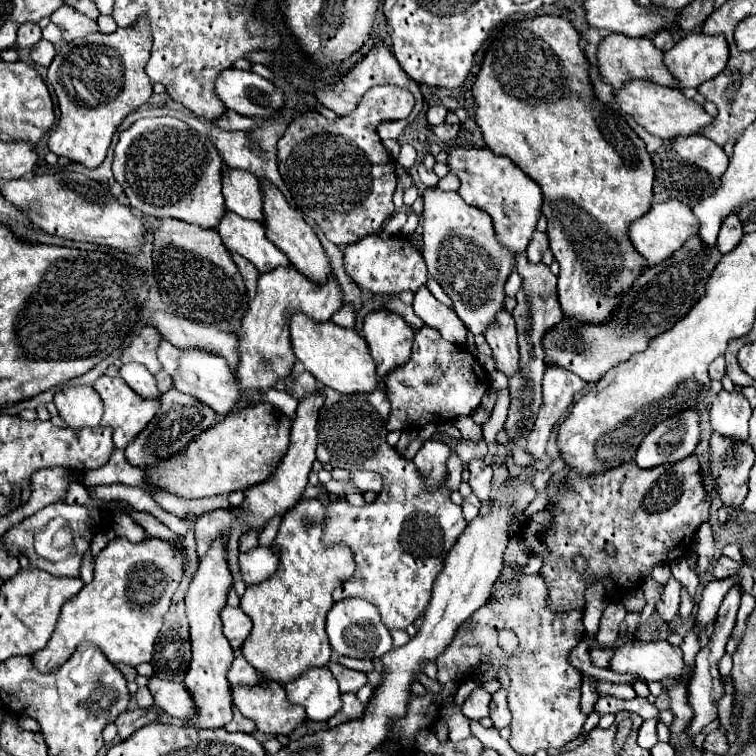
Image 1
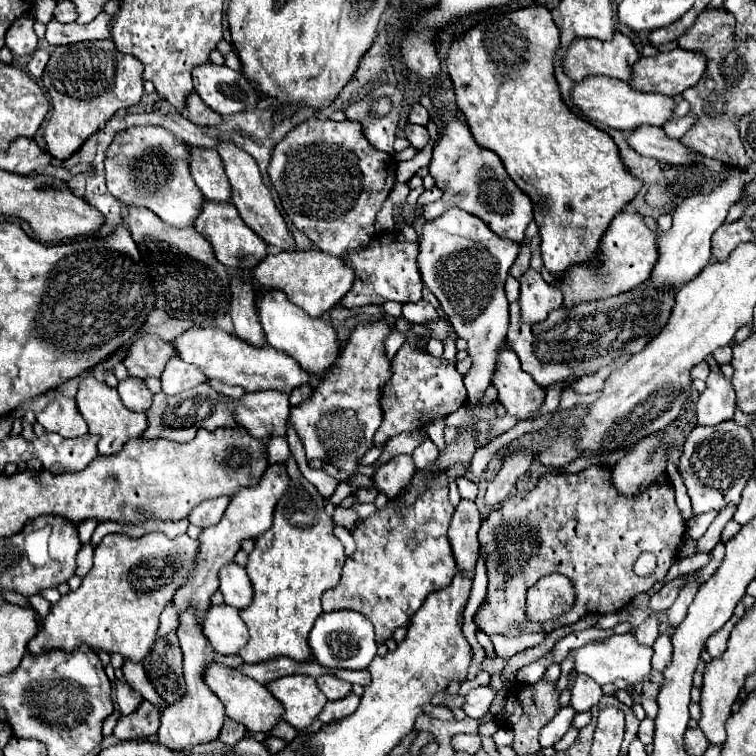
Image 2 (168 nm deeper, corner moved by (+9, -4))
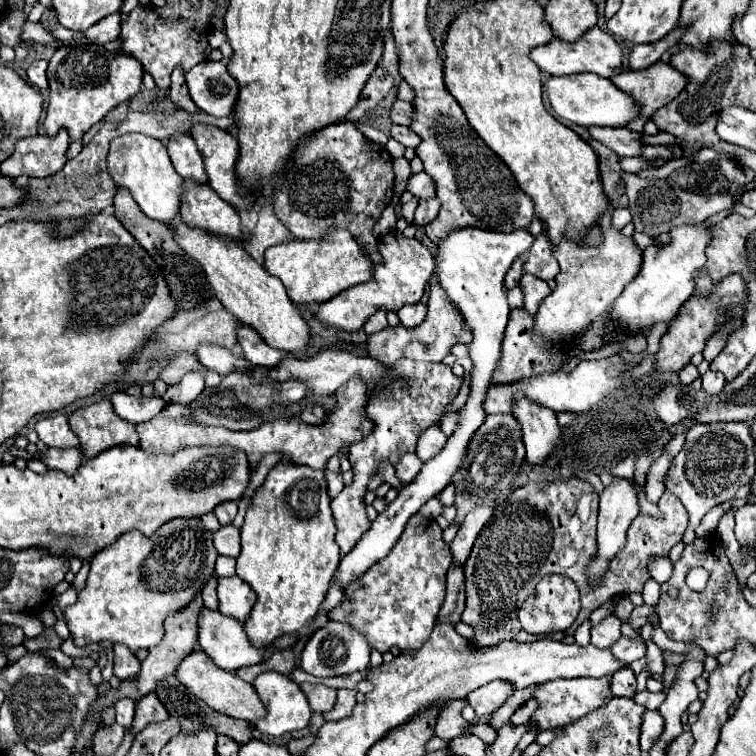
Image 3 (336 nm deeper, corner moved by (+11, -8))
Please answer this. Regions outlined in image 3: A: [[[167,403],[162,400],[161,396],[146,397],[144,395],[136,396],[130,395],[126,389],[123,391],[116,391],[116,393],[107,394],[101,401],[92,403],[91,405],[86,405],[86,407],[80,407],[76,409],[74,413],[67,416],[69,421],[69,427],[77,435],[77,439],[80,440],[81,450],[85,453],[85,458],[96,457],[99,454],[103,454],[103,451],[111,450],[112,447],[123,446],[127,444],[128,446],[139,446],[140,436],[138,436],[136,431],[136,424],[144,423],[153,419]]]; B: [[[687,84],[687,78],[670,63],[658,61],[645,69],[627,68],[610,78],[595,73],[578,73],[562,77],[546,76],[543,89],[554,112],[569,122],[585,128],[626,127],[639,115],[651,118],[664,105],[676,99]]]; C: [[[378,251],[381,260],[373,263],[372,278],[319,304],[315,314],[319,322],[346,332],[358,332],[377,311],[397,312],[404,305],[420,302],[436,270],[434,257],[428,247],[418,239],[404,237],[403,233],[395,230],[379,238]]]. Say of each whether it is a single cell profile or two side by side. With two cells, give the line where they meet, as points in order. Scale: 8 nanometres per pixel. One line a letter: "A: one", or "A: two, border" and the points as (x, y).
A: two, border (109, 395), (109, 401), (113, 410), (121, 418), (135, 424)
B: two, border (609, 78), (635, 101), (639, 114)
C: one

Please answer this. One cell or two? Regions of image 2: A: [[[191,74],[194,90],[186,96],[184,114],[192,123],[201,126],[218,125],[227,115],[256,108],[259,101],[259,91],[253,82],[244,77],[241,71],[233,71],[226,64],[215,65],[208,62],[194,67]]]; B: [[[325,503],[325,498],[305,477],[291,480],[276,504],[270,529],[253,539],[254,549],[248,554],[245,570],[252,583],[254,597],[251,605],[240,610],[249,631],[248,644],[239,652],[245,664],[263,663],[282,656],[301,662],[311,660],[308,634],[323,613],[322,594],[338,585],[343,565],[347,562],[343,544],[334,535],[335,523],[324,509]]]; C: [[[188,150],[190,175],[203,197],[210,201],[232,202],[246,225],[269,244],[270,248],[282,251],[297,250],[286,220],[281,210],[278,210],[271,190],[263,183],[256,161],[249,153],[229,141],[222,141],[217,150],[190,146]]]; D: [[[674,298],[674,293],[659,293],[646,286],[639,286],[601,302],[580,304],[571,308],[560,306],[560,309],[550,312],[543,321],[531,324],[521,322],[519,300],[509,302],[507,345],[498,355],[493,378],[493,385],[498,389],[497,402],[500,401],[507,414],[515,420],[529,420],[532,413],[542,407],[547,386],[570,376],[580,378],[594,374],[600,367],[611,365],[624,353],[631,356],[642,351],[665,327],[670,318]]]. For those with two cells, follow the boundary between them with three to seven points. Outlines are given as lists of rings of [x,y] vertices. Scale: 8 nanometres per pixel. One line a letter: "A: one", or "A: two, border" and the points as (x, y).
A: two, border (194, 90), (204, 103), (223, 117)
B: one
C: two, border (217, 150), (223, 171), (229, 183), (231, 201)
D: two, border (508, 344), (517, 356), (521, 368), (544, 388)

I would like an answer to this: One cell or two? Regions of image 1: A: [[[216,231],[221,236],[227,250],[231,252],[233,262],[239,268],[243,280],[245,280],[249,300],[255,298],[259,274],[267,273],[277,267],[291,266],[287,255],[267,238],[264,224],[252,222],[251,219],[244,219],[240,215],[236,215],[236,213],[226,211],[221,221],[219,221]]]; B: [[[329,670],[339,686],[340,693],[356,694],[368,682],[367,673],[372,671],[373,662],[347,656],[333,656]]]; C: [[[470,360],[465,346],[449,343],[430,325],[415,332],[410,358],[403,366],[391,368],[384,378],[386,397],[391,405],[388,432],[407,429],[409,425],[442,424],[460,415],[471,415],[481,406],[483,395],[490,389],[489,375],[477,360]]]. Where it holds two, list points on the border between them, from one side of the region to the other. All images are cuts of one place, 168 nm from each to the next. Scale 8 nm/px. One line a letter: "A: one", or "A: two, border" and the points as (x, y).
A: two, border (231, 252), (237, 252), (244, 256), (259, 273)
B: two, border (335, 656), (339, 663), (355, 670), (363, 670), (366, 673)
C: one

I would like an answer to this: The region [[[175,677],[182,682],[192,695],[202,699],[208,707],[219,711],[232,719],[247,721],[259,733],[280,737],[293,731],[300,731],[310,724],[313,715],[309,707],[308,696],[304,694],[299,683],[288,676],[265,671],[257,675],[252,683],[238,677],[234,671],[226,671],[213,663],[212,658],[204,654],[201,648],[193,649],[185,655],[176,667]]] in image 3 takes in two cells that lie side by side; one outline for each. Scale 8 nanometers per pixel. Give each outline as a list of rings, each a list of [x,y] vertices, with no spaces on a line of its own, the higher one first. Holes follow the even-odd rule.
[[[201,648],[193,649],[192,653],[185,655],[176,667],[175,677],[189,689],[192,695],[202,699],[208,707],[211,707],[214,711],[219,711],[222,715],[247,721],[253,727],[256,726],[257,720],[265,717],[265,705],[261,703],[254,686],[238,677],[236,672],[217,667],[212,658],[205,655]]]
[[[265,671],[265,673],[257,675],[251,684],[256,689],[266,710],[264,719],[257,720],[256,726],[254,726],[259,733],[280,737],[293,731],[300,731],[310,724],[313,712],[312,708],[309,707],[308,696],[302,691],[300,684],[292,681],[289,676],[286,677],[274,671]]]

